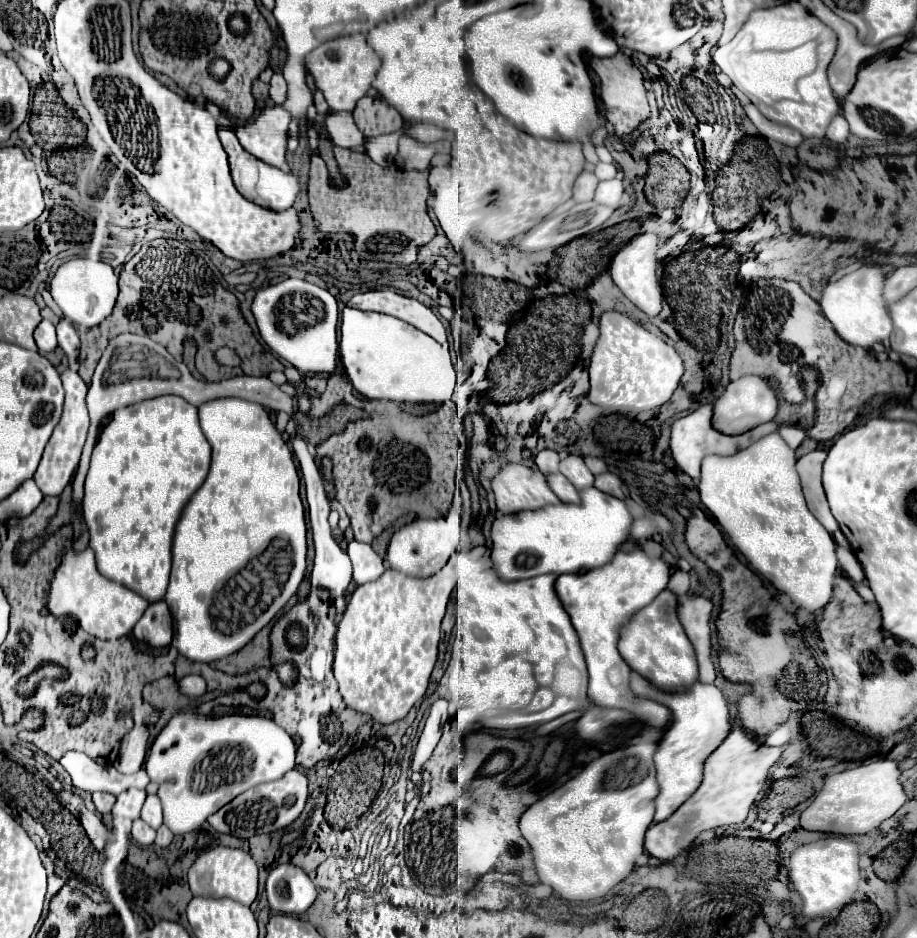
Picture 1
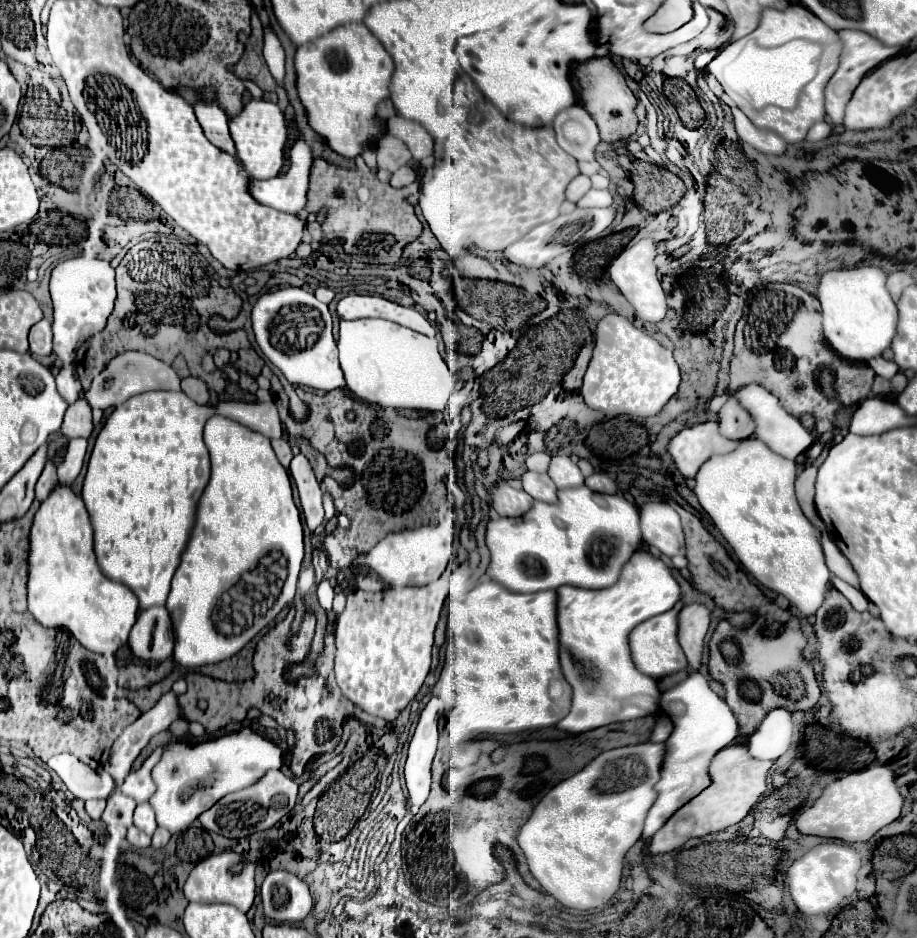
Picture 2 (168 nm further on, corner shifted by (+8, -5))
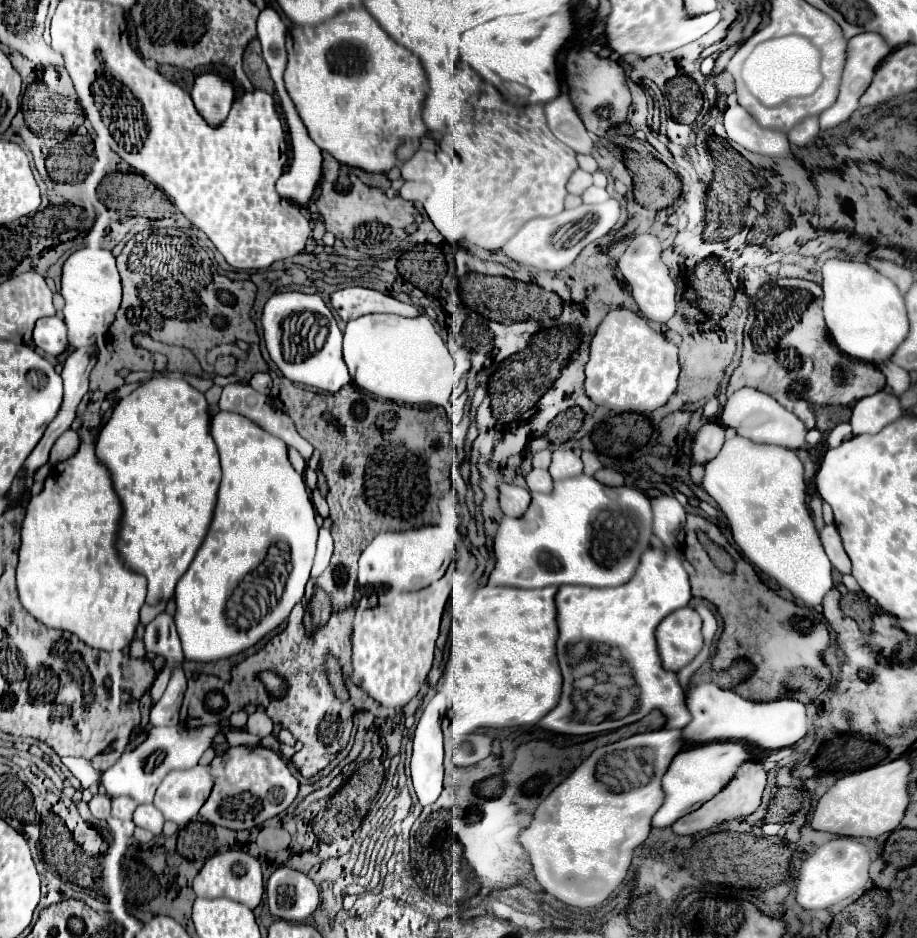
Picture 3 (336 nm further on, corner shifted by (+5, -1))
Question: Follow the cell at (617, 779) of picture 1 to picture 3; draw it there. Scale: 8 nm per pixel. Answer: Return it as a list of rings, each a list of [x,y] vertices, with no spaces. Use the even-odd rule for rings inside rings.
[[[666,728],[596,748],[538,804],[532,824],[518,840],[528,850],[536,880],[544,892],[568,906],[592,908],[620,886],[628,874],[634,848],[648,838],[652,816],[664,802],[660,780],[680,748],[682,730]],[[596,758],[638,760],[638,780],[624,786],[622,780],[612,776],[596,778]]]

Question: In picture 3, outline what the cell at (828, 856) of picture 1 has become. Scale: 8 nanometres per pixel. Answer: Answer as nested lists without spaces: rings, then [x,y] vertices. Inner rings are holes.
[[[836,838],[822,844],[810,858],[802,862],[802,868],[798,872],[798,882],[796,882],[798,904],[806,910],[824,910],[846,900],[848,896],[864,888],[868,880],[870,862],[872,860],[868,848],[856,838]]]

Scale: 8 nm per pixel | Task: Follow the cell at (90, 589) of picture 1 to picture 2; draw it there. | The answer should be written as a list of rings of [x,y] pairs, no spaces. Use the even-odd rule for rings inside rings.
[[[57,486],[41,504],[31,528],[29,550],[29,612],[47,628],[67,628],[85,648],[113,654],[127,642],[139,604],[133,592],[109,578],[97,566],[93,554],[93,530],[85,504],[69,486]]]

